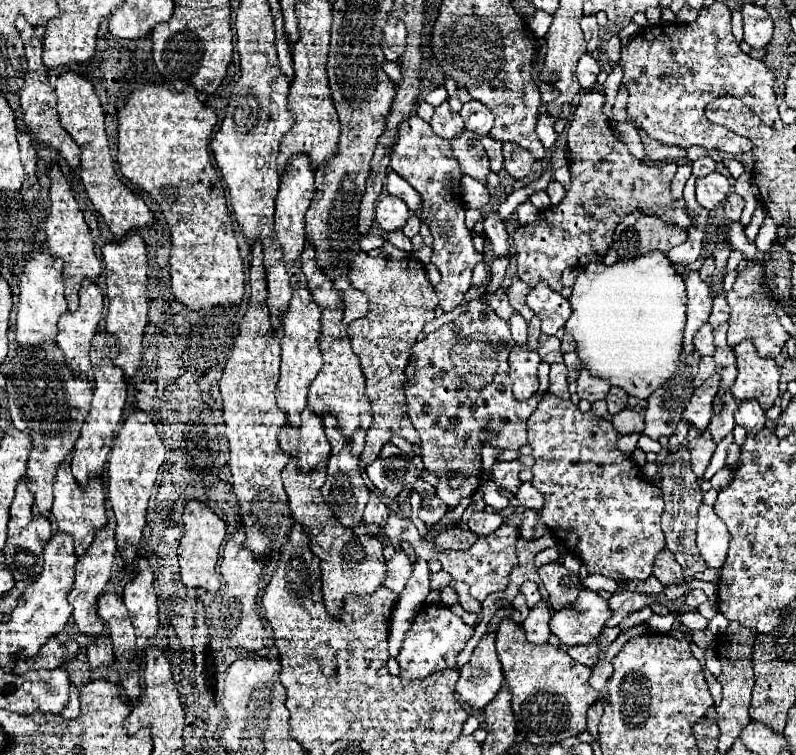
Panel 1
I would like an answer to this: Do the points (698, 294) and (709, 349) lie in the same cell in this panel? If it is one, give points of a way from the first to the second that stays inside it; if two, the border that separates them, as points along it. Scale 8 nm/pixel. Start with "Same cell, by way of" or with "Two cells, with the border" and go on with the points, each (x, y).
Two cells, with the border (695, 351), (693, 343), (695, 333), (697, 333), (697, 331), (705, 323), (708, 322)

